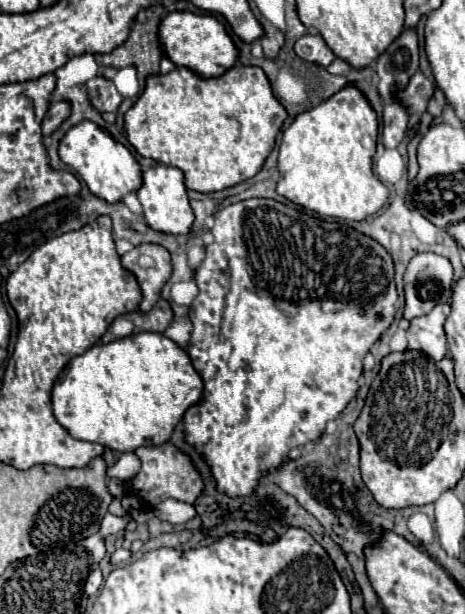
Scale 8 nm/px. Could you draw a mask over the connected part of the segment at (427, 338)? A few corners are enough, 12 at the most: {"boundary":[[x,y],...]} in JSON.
{"boundary":[[441,303],[415,317],[407,329],[409,349],[433,359],[447,355],[443,323],[449,305]]}

